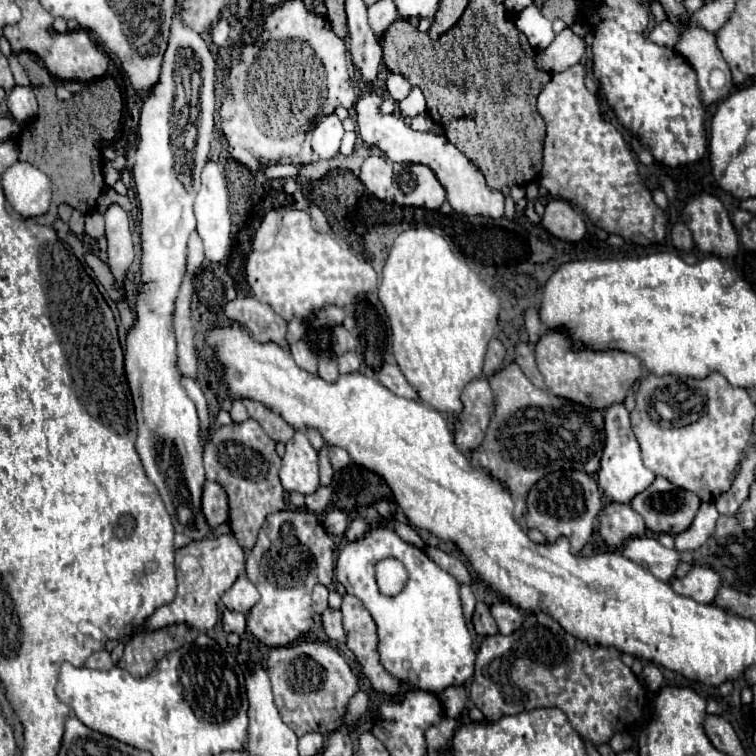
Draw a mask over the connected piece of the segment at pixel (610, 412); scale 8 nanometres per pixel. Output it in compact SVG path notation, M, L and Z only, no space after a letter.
M623 403L611 405L605 411L605 449L601 457L601 469L597 471L597 483L605 497L615 503L629 503L637 493L645 491L655 481L655 473L645 467L639 451L639 443L631 431L629 411Z

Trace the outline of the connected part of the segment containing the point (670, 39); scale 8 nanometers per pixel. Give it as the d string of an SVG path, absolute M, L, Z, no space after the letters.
M663 21L663 23L655 25L655 27L649 31L647 37L649 37L653 43L657 43L657 45L673 47L673 45L677 43L677 39L679 39L679 33L677 33L677 29L675 29L669 21Z

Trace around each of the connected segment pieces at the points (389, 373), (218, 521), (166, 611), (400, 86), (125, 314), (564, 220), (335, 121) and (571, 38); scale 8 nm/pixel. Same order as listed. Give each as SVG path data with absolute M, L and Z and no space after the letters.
M385 363L385 365L381 367L381 371L377 373L377 379L379 379L389 391L393 391L393 393L399 395L399 397L407 397L407 399L415 399L415 401L419 399L417 391L407 383L407 379L403 377L403 373L399 371L397 365Z
M207 481L203 487L203 515L205 515L211 531L215 531L219 525L227 523L227 519L229 519L227 493L215 481Z
M231 533L221 537L207 537L193 541L187 547L177 549L177 595L171 603L159 607L143 625L143 629L159 629L173 623L187 623L201 631L207 631L217 621L217 603L221 595L235 583L239 573L245 569L245 551L239 547Z
M389 73L387 77L387 91L389 95L395 99L395 101L401 101L409 95L411 91L411 83L403 77L403 75L395 75L395 73Z
M119 301L117 303L117 309L119 309L119 315L121 315L121 323L125 327L131 327L133 325L133 311L131 311L131 305L127 301Z
M551 199L541 223L549 233L565 241L579 241L587 231L583 217L565 199Z
M333 113L329 117L323 117L321 123L313 129L313 151L317 159L331 159L339 155L339 145L343 137L343 125L339 117Z
M567 27L553 39L553 43L547 49L537 53L535 61L543 71L547 69L549 73L559 73L559 71L565 71L567 67L579 63L585 53L585 47L587 45L585 45L583 37L575 35Z

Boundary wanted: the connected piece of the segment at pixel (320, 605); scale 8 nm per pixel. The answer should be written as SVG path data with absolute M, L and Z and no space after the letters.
M317 585L313 589L313 609L317 613L323 613L327 609L327 587L325 585Z

